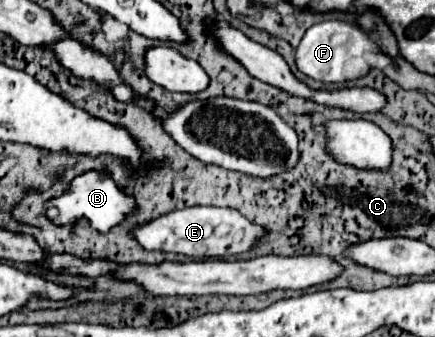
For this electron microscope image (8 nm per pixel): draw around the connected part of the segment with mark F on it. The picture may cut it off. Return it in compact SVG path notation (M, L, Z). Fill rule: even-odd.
M323 21L313 27L309 27L297 45L295 63L301 73L315 81L323 83L345 83L365 77L371 67L365 61L365 53L379 53L383 51L379 45L379 39L373 37L369 31L363 31L347 21Z

